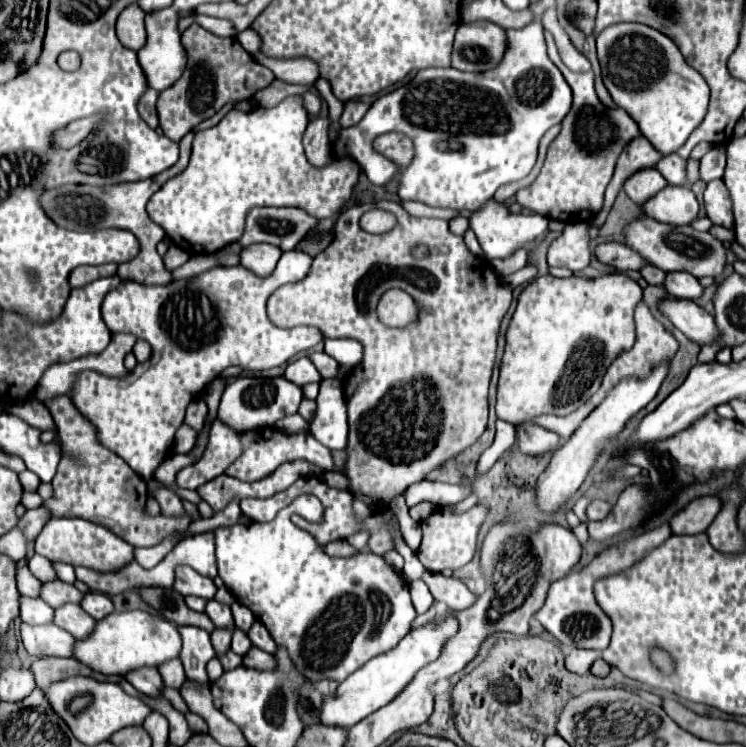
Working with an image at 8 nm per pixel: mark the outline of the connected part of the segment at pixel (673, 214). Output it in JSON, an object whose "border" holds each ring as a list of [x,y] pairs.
{"border":[[[666,186],[640,206],[644,214],[666,224],[690,224],[698,216],[698,200],[686,186]]]}

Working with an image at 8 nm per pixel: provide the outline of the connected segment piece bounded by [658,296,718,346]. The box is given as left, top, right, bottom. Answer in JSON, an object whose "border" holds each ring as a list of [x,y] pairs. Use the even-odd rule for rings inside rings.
{"border":[[[662,298],[658,302],[658,310],[690,340],[702,344],[710,344],[718,336],[718,328],[714,318],[700,308],[692,300],[678,300],[678,298]]]}

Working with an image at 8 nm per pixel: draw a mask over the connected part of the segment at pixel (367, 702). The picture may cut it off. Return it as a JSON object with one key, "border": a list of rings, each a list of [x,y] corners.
{"border":[[[448,618],[442,624],[428,622],[424,628],[418,628],[418,630],[412,630],[410,634],[406,634],[392,650],[376,656],[366,666],[358,668],[350,678],[340,682],[340,686],[336,688],[334,694],[324,696],[322,708],[320,708],[320,724],[348,730],[354,724],[358,724],[362,718],[366,718],[368,714],[372,714],[378,708],[392,702],[398,696],[398,692],[402,692],[402,688],[406,688],[406,684],[410,684],[410,680],[416,676],[418,668],[422,668],[422,666],[434,662],[434,658],[438,658],[438,652],[442,650],[444,640],[448,640],[456,632],[456,624],[458,622],[454,618]]]}

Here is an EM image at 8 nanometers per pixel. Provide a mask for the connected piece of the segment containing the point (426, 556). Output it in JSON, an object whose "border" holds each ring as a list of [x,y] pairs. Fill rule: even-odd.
{"border":[[[474,506],[462,516],[452,516],[446,510],[436,510],[430,514],[426,520],[422,521],[421,529],[423,537],[418,549],[417,556],[421,560],[424,568],[430,572],[438,573],[446,568],[458,570],[468,564],[474,556],[476,550],[476,536],[486,518],[486,508],[484,506]]]}

